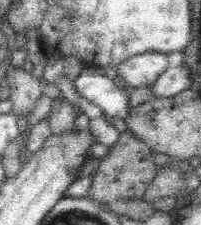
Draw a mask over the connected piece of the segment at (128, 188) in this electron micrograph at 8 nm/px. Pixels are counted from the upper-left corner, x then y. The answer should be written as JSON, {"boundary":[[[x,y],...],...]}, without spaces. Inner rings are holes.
{"boundary":[[[131,132],[119,134],[115,144],[109,146],[109,150],[110,152],[100,159],[97,172],[91,175],[91,188],[87,191],[87,197],[101,206],[115,202],[115,200],[143,197],[154,179],[152,150]]]}

